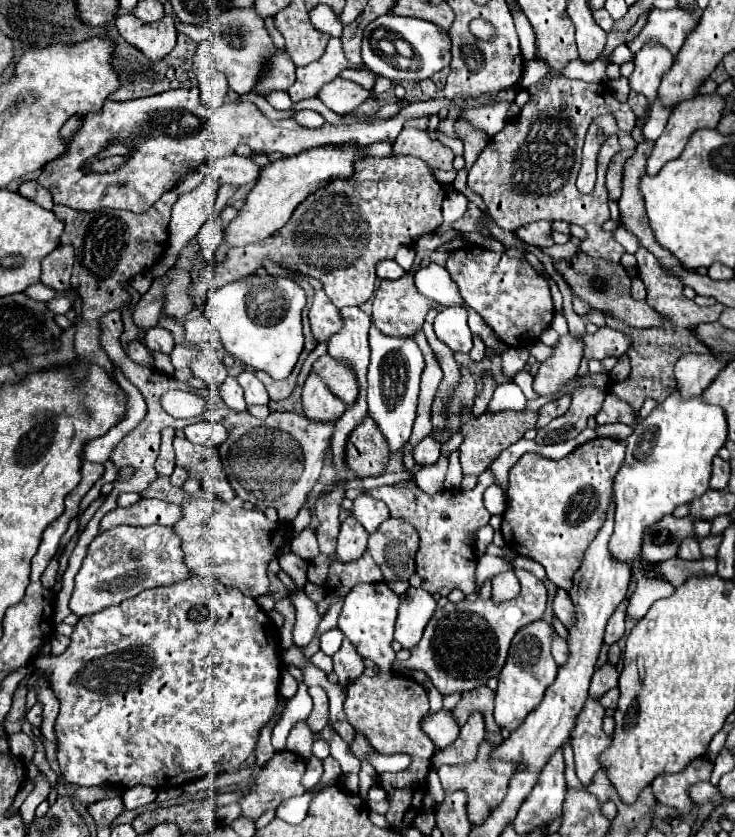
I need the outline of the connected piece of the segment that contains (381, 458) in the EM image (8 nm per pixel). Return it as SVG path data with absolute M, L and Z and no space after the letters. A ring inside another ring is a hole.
M365 416L347 438L345 464L361 478L379 476L387 462L387 456L389 450L385 436L381 434L373 418Z

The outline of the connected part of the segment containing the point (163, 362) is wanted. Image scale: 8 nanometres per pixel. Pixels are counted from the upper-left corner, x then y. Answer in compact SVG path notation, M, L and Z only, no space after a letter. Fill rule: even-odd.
M151 352L155 358L154 368L159 370L159 372L171 375L175 369L171 364L170 356L161 352Z

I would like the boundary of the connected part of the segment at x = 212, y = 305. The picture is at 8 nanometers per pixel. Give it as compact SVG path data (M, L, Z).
M257 270L247 280L225 284L209 292L203 314L219 330L221 342L229 354L253 370L265 370L271 378L283 380L291 374L303 350L301 310L305 292L287 278L273 278L265 270Z

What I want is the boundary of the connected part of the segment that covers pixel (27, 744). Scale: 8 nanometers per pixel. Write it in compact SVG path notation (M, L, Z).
M23 732L9 734L9 746L11 746L13 756L17 756L21 760L31 760L35 756L35 742L33 742L33 738L29 738Z

